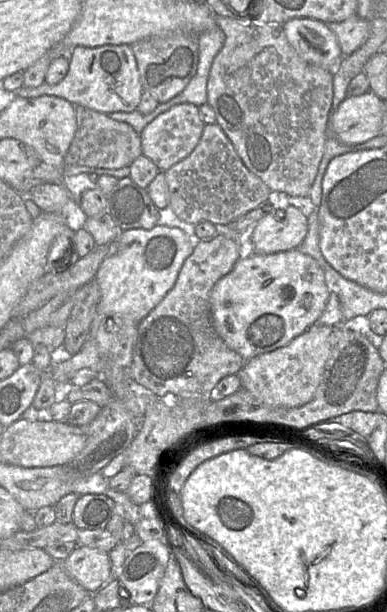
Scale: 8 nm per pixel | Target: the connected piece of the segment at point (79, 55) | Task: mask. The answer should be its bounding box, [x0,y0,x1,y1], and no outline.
[17,45,143,114]

